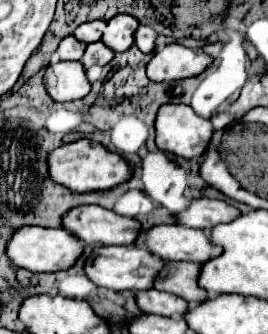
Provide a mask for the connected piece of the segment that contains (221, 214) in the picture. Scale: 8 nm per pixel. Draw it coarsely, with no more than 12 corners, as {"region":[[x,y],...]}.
{"region":[[193,199],[177,215],[187,227],[211,231],[241,211],[219,199]]}

